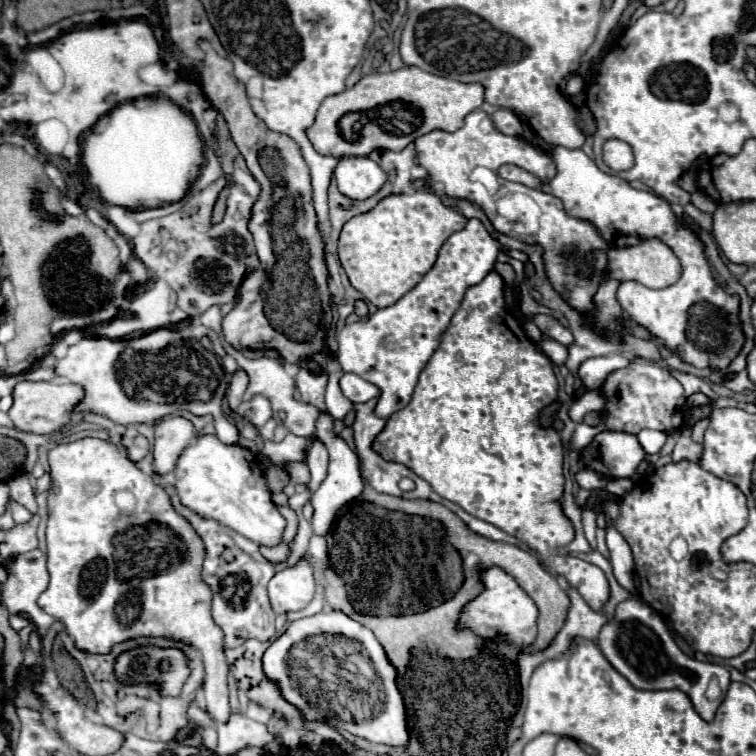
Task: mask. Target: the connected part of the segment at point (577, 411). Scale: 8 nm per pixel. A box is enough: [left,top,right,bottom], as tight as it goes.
[570,390,606,422]

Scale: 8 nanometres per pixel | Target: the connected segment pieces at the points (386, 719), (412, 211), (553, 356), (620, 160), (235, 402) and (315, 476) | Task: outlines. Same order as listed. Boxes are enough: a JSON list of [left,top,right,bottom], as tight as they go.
[[262,610,410,748],[338,178,466,308],[538,340,564,364],[603,139,634,172],[228,368,250,408],[306,438,328,492]]

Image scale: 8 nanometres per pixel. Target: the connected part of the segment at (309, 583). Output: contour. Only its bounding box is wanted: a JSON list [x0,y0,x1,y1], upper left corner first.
[268,554,316,614]

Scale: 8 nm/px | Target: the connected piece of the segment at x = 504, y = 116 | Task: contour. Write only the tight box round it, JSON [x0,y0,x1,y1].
[492,108,522,136]

